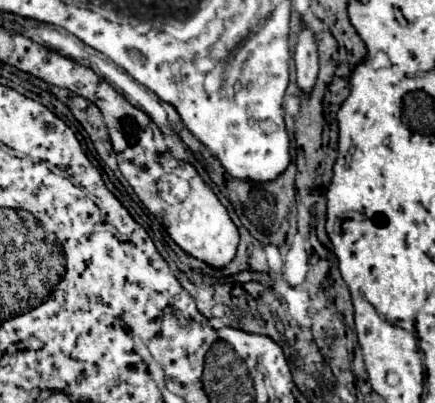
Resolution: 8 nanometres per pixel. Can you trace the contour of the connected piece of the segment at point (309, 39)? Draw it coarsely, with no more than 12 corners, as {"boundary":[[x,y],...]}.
{"boundary":[[302,28],[294,62],[298,86],[310,92],[318,74],[316,38]]}

